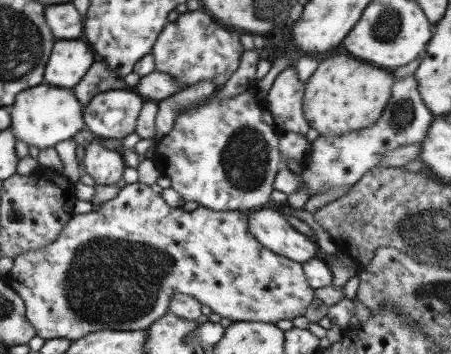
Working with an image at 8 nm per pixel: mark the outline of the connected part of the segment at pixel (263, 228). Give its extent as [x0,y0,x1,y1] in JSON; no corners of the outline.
[247,208,321,263]

